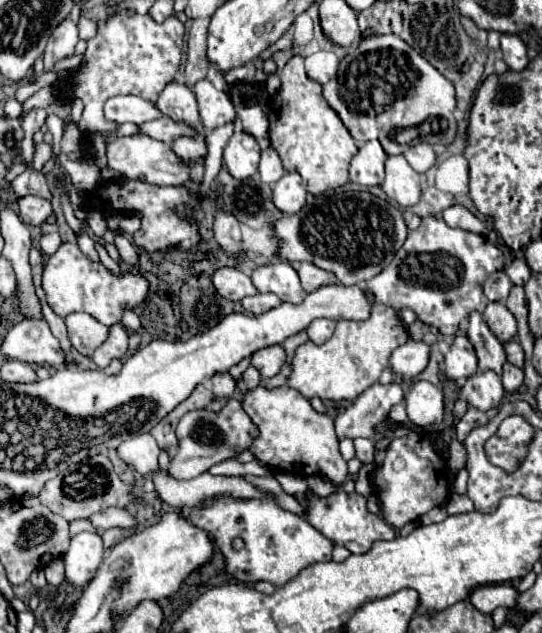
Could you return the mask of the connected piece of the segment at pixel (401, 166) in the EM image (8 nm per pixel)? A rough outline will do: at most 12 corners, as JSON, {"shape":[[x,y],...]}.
{"shape":[[402,155],[386,159],[382,189],[402,209],[420,201],[418,173]]}

